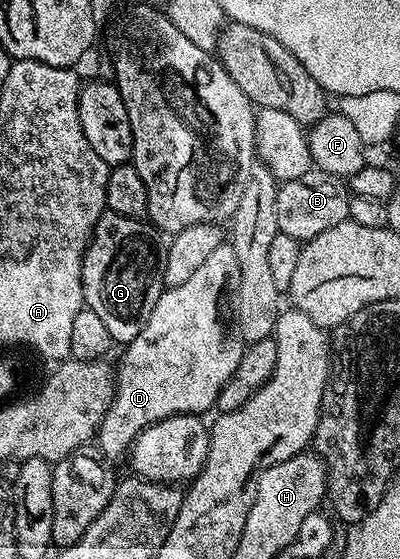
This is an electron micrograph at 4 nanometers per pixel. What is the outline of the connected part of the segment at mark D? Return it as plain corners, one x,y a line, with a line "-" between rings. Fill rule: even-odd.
224,242
216,250
212,250
212,255
200,265
200,267
192,273
192,278
188,278
188,282
182,283
175,288
166,288
160,294
160,298
156,302
156,306
152,310
152,314
148,318
148,322
144,326
144,330
140,330
140,334
136,334
136,338
125,345
122,361
116,364
116,379
114,381
114,391
110,397
110,409
106,411
106,416
100,422
96,433
96,448
103,457
110,456
125,457
130,451
130,446
134,439
144,431
148,426
152,426
156,422
160,422
169,416
188,416
191,414
206,414
209,408
213,409
218,403
218,395
224,386
224,382
228,382
228,378
232,378
232,370
236,370
236,366
240,362
243,354
241,347
237,348
234,344
226,341
226,332
222,329
222,316
218,313
218,307
222,304
222,291
226,288
226,275
237,273
236,254
234,253
233,243

